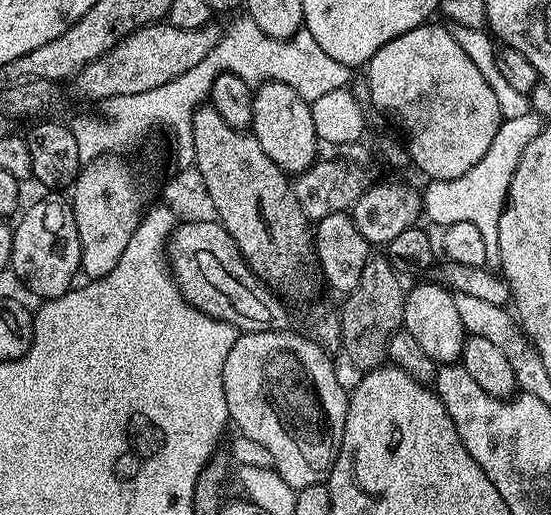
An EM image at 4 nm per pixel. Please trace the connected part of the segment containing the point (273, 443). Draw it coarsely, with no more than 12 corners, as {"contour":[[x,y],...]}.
{"contour":[[236,336],[227,416],[298,491],[321,485],[347,414],[328,350]]}

